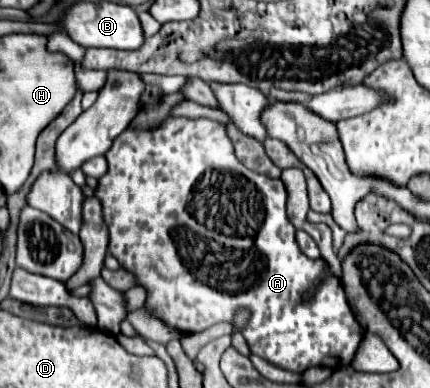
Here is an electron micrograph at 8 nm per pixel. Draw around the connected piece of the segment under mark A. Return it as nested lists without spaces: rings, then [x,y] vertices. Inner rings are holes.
[[[167,118],[161,126],[153,128],[153,130],[137,130],[137,128],[127,128],[121,136],[117,136],[117,140],[113,142],[113,146],[109,148],[109,152],[105,154],[109,170],[105,176],[99,178],[99,184],[95,188],[95,196],[101,200],[103,206],[103,218],[105,224],[109,228],[109,252],[119,260],[121,268],[131,272],[135,276],[137,286],[145,288],[147,292],[147,300],[145,300],[145,308],[155,314],[161,322],[165,322],[171,328],[177,328],[179,332],[201,332],[217,322],[231,322],[233,314],[239,306],[247,306],[251,308],[251,320],[243,330],[245,340],[249,342],[249,348],[253,354],[261,356],[263,360],[283,368],[283,370],[291,370],[291,372],[305,372],[311,366],[347,366],[351,364],[357,346],[363,338],[363,328],[359,326],[357,318],[353,316],[347,300],[345,300],[345,292],[339,284],[339,280],[335,276],[327,276],[323,280],[317,280],[323,272],[323,260],[311,260],[307,258],[297,242],[295,242],[295,228],[287,218],[285,212],[285,202],[287,202],[287,192],[281,180],[271,180],[263,174],[257,174],[249,168],[245,168],[233,152],[233,144],[227,136],[227,126],[213,122],[209,118],[197,118],[197,120],[189,120],[189,118]],[[309,288],[315,288],[313,300],[311,302],[303,302],[301,294]]]

